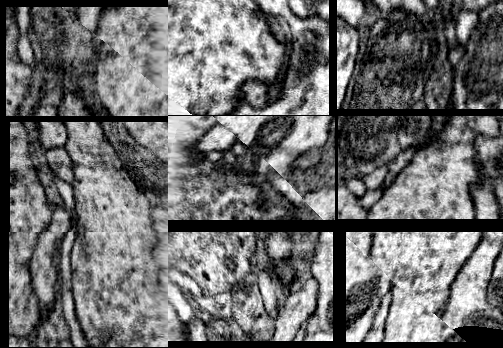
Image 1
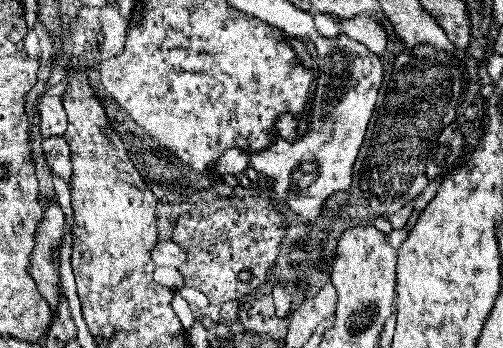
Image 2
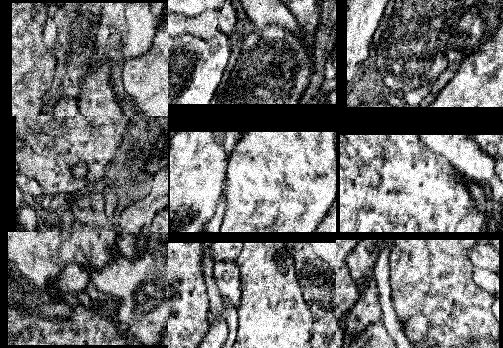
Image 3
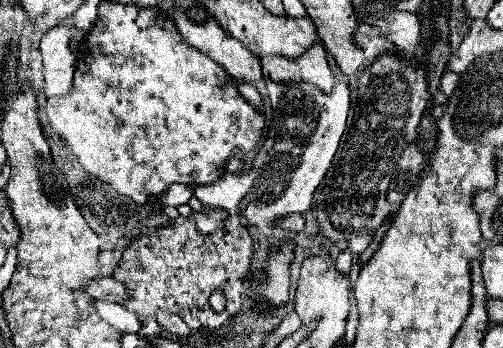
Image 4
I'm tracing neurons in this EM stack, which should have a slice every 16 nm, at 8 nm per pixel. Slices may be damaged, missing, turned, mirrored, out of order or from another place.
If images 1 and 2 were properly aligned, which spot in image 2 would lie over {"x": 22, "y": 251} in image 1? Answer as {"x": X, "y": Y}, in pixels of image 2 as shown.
{"x": 22, "y": 259}

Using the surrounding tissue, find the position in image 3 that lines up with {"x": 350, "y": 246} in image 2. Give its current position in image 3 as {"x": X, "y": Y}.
{"x": 181, "y": 144}

